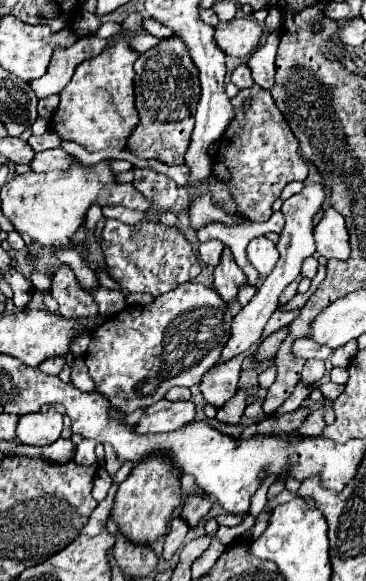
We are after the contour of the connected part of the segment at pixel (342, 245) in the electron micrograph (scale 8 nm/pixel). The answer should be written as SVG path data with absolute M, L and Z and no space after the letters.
M335 207L323 211L321 221L315 225L317 251L325 259L347 259L349 257L349 233L345 229L345 219Z

